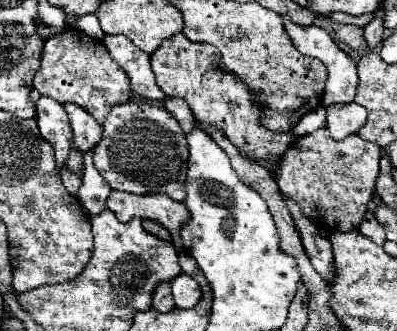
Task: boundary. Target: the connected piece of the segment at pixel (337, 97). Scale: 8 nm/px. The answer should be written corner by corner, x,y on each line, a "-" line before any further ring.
284,18
284,24
286,24
286,32
288,36
292,38
294,46
306,54
306,56
312,56
312,58
318,58
320,62
326,64
328,68
328,82
326,82
326,88
324,88
324,96
322,96
322,102
326,106
330,104
336,104
336,102
352,102
354,100
354,94
356,94
356,88
358,88
358,74
356,74
356,62
336,46
336,42
332,40
332,36
320,28
320,26
308,26
306,30
288,22
288,18

